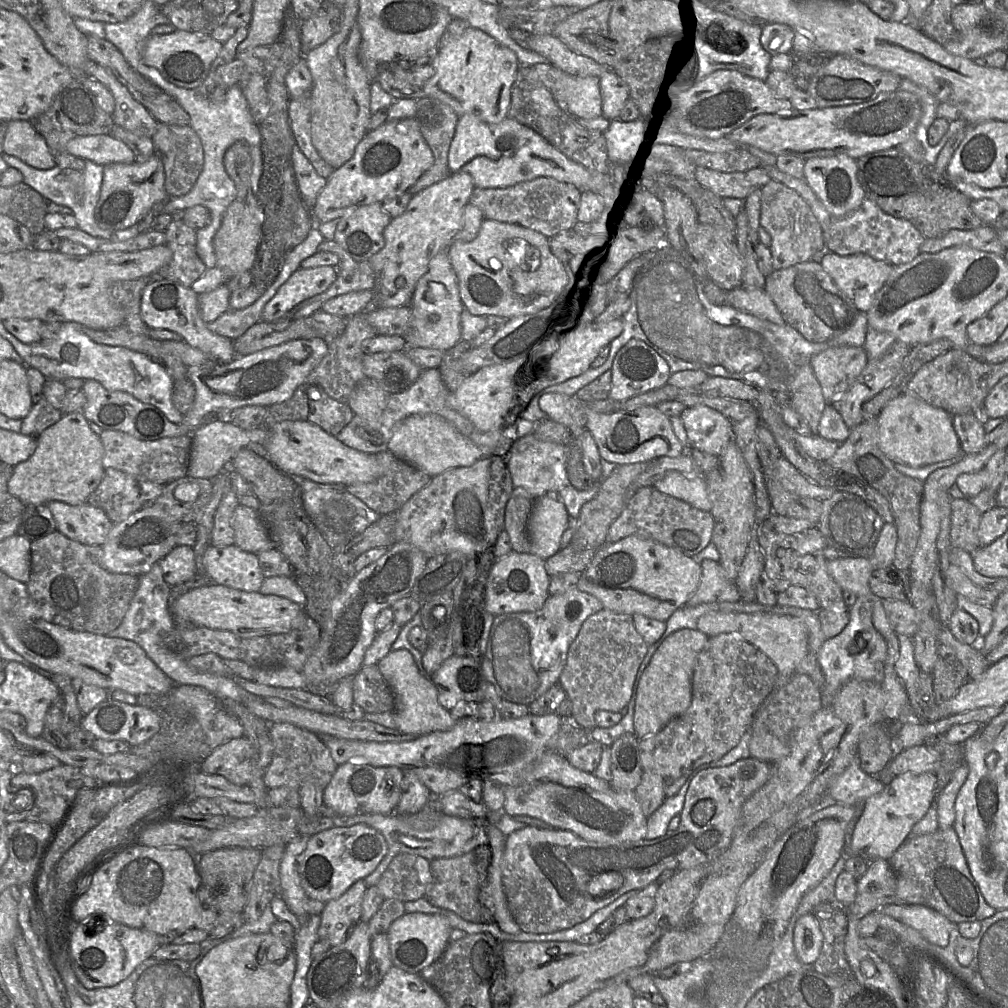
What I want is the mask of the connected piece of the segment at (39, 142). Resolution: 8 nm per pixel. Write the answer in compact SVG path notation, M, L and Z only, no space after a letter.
M27 120L7 122L3 153L15 156L26 164L41 170L56 166L46 140Z

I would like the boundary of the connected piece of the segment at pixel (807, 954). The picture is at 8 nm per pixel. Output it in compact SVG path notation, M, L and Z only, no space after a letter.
M812 913L801 916L794 928L794 948L797 957L804 964L813 964L823 943L823 934Z

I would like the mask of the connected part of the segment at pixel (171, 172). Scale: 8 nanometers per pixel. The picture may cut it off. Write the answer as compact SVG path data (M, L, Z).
M158 122L152 141L154 153L160 157L164 165L166 192L173 197L187 194L195 185L204 166L204 149L200 137L191 125Z

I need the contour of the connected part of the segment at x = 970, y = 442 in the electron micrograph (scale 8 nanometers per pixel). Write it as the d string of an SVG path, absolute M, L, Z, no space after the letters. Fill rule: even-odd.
M973 413L953 415L953 426L963 454L978 453L986 446L986 432Z

